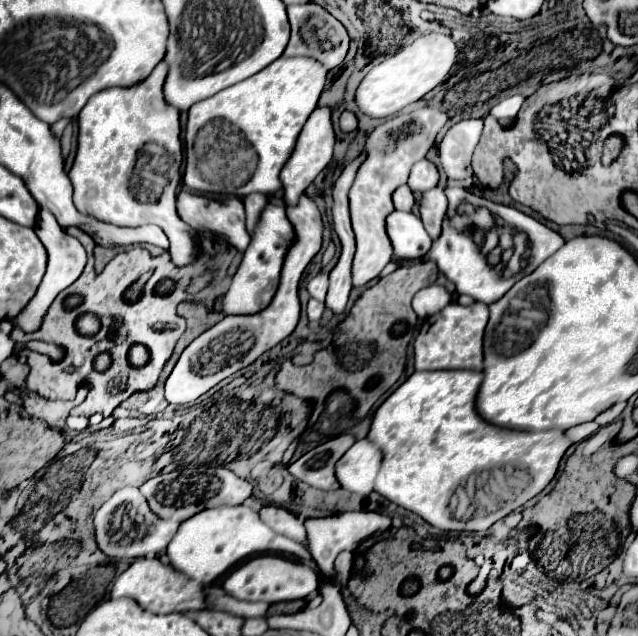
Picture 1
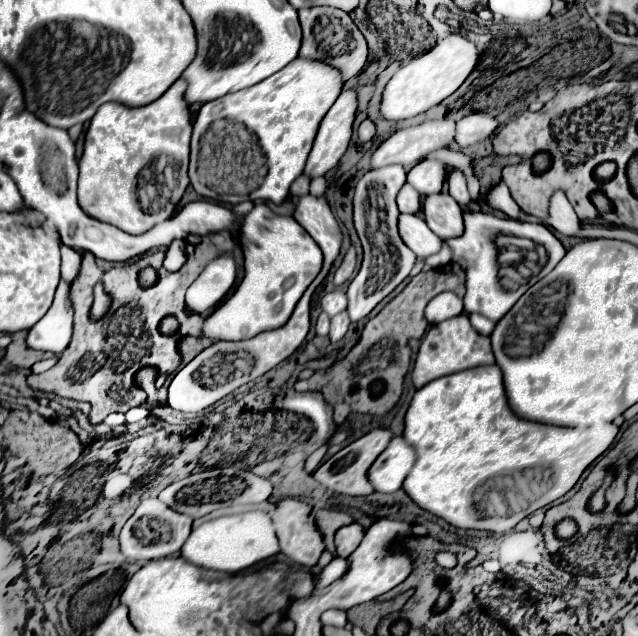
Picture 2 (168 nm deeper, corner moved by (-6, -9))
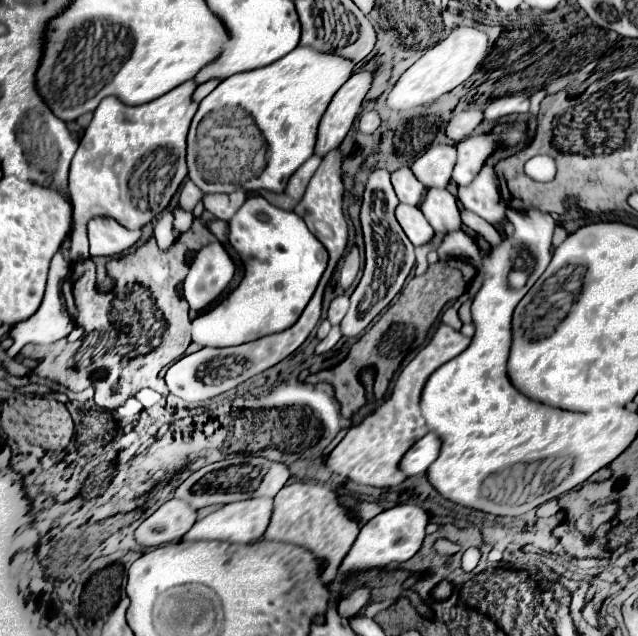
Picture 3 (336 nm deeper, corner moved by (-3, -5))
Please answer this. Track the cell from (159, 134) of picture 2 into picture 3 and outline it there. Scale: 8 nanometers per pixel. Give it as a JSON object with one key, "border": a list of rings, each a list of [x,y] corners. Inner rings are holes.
{"border":[[[193,80],[181,84],[179,88],[173,88],[171,92],[163,94],[157,100],[151,100],[147,104],[141,106],[127,106],[121,100],[109,96],[103,98],[101,104],[97,106],[93,120],[89,124],[89,128],[85,130],[81,142],[79,142],[79,150],[71,162],[71,170],[69,170],[69,190],[71,190],[71,202],[73,202],[73,232],[71,232],[71,258],[69,264],[77,264],[81,260],[90,258],[89,243],[87,238],[87,220],[95,218],[95,216],[109,216],[115,218],[117,222],[121,222],[121,226],[125,226],[127,230],[137,230],[143,228],[149,220],[155,218],[155,214],[149,212],[141,212],[139,208],[133,206],[131,200],[131,190],[129,190],[129,176],[133,174],[135,164],[147,156],[147,152],[155,152],[157,148],[177,148],[179,160],[185,160],[185,140],[187,140],[188,130],[195,112],[197,112],[197,102],[193,102],[193,92],[195,92],[197,84]]]}

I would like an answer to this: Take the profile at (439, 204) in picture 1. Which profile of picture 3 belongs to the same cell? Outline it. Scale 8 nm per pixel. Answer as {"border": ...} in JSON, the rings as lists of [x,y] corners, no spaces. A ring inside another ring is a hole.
{"border":[[[429,188],[419,208],[435,232],[449,234],[461,228],[457,198],[447,188]]]}

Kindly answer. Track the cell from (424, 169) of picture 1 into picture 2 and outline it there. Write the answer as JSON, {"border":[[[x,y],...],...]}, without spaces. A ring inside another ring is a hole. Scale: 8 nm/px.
{"border":[[[422,160],[408,172],[408,184],[416,188],[422,196],[436,194],[442,190],[446,178],[446,168],[438,160]]]}

